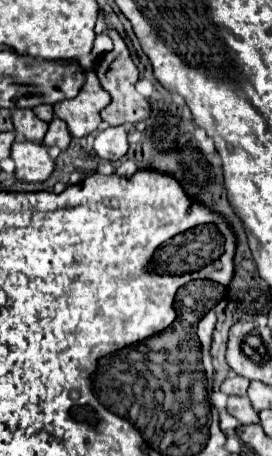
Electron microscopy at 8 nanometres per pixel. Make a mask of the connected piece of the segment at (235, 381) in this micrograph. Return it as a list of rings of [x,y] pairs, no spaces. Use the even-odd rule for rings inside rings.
[[[232,376],[228,380],[222,382],[222,392],[224,394],[234,394],[234,396],[246,396],[246,390],[250,386],[250,380],[246,378],[240,378],[240,376]]]

